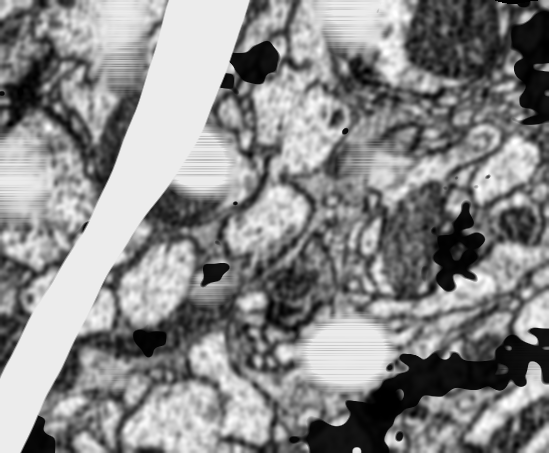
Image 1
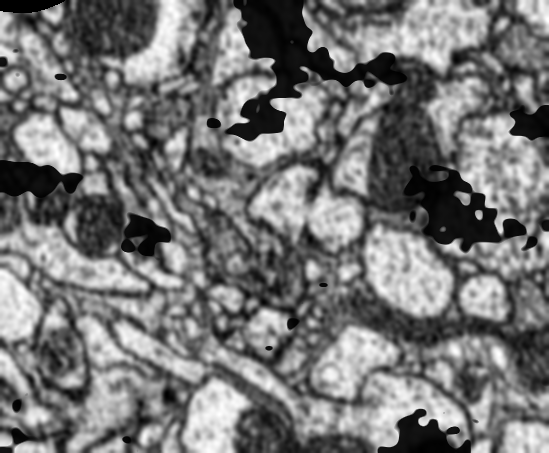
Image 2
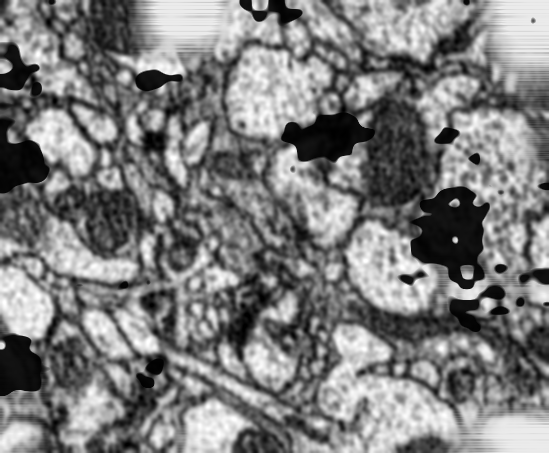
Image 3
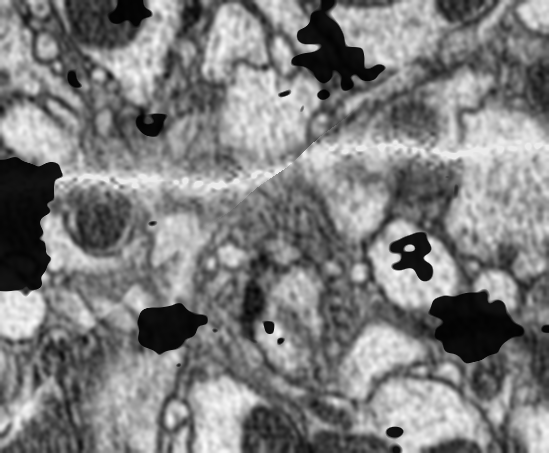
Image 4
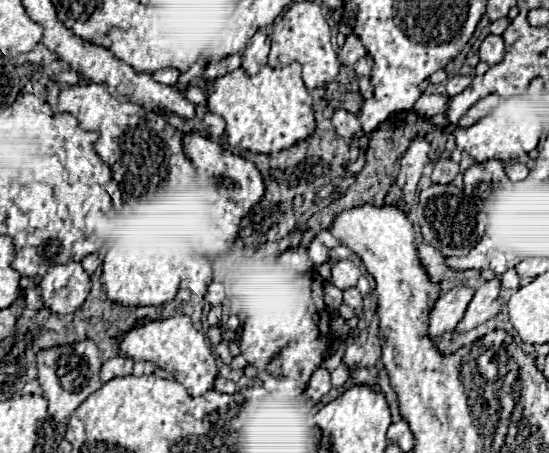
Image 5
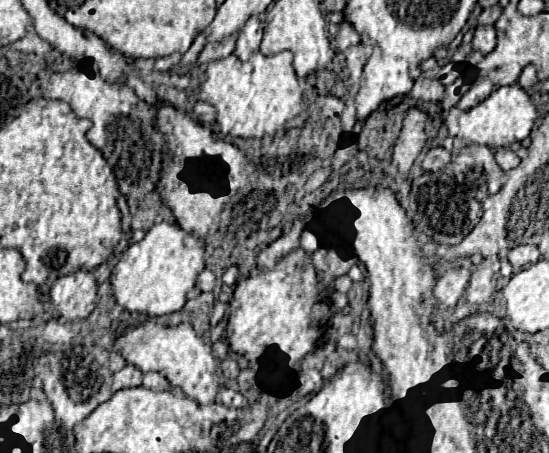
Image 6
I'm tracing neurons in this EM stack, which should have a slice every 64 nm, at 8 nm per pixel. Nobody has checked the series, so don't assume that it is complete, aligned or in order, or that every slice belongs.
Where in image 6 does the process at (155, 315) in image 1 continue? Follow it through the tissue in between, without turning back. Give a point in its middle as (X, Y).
(153, 275)

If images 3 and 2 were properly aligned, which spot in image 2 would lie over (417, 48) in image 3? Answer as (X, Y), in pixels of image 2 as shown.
(430, 48)

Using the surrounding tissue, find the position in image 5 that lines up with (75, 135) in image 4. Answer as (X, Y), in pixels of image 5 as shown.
(462, 137)

